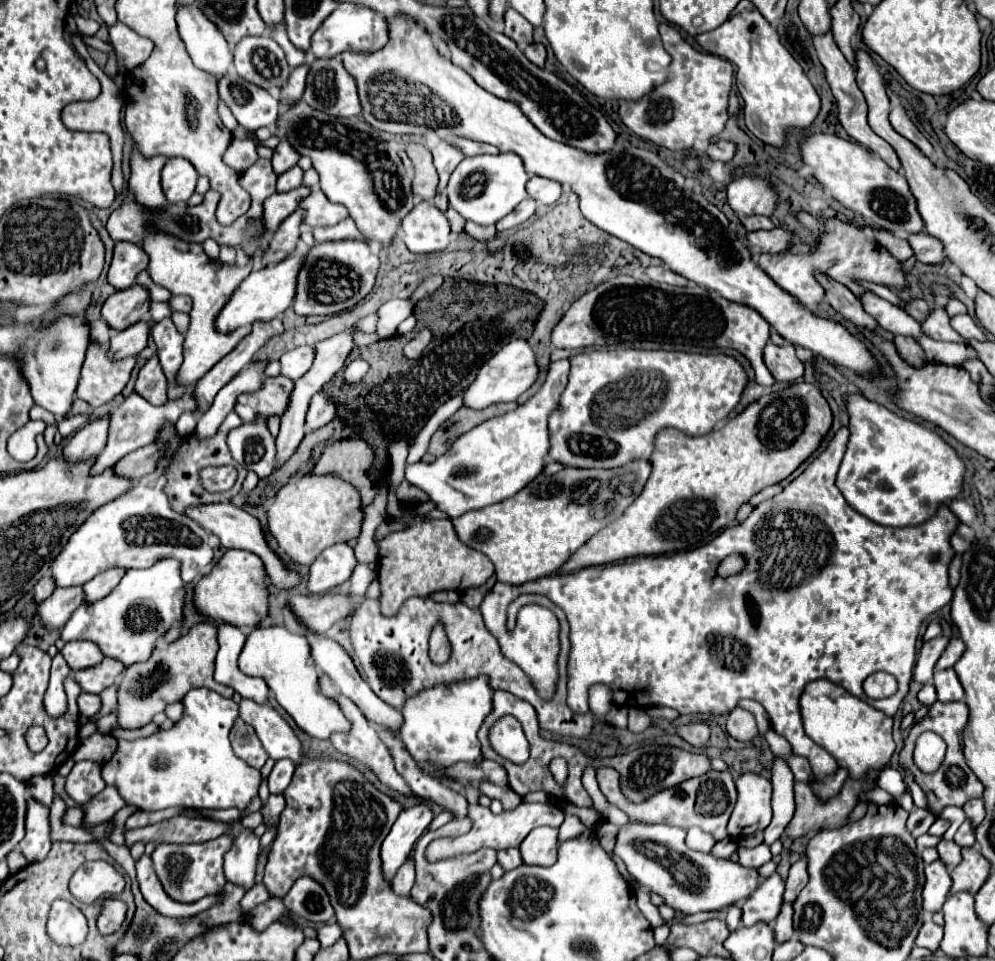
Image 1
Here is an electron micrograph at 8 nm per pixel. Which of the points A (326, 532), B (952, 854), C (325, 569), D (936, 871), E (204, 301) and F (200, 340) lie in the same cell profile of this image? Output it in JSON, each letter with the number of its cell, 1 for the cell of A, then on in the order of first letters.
{"A":1,"B":2,"C":3,"D":4,"E":5,"F":5}

